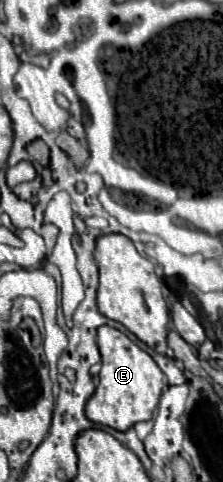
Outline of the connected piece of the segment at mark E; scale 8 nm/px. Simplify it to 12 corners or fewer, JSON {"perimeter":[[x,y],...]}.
{"perimeter":[[103,325],[87,419],[117,431],[153,419],[165,389],[155,361]]}

